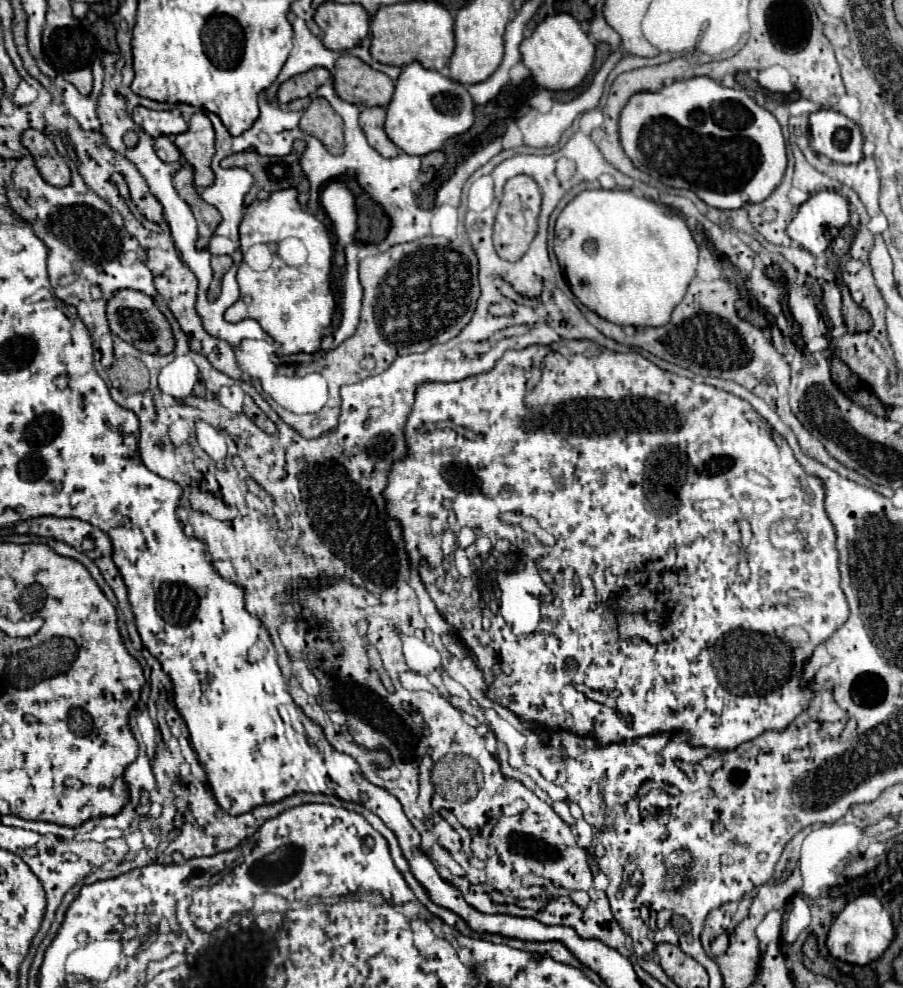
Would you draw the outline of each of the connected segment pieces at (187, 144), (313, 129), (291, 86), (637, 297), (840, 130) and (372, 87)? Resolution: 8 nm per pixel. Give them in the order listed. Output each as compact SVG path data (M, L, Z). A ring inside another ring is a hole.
M196 112L190 120L190 128L184 134L174 138L174 144L182 152L182 156L194 168L194 184L210 186L214 182L214 174L210 170L210 162L214 156L214 128L204 112Z
M316 98L304 110L300 118L300 130L316 136L330 154L344 152L344 136L342 136L342 118L332 110L332 106L324 98Z
M312 68L304 74L298 74L290 80L286 80L284 84L280 84L278 90L278 102L284 106L296 98L304 98L310 96L318 86L322 86L326 80L330 78L330 72L326 68Z
M584 190L580 192L564 210L562 214L558 216L556 220L556 238L554 238L554 252L556 252L556 258L558 258L558 264L564 272L564 276L568 278L568 284L572 288L572 294L584 304L588 306L590 310L594 310L600 318L608 320L608 322L614 322L614 324L620 324L620 326L662 326L670 320L670 314L672 310L682 302L682 298L686 296L686 290L688 290L688 284L690 280L694 278L696 274L696 264L698 264L698 244L694 242L686 222L682 216L674 214L670 208L666 208L664 204L658 204L646 196L636 196L632 190Z
M818 110L810 114L812 148L840 164L858 164L862 158L862 134L854 120L836 110Z
M340 56L332 70L332 78L336 94L350 104L388 106L394 94L394 82L386 74L372 70L354 56Z

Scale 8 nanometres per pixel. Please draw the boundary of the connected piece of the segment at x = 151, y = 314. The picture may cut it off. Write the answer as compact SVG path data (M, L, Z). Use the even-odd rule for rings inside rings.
M118 290L114 292L114 296L108 300L106 304L106 318L110 324L110 330L122 338L124 342L136 346L142 352L150 352L150 354L168 354L174 350L174 338L170 332L170 324L168 320L162 316L162 312L154 306L152 298L148 298L146 294L138 292L138 290Z

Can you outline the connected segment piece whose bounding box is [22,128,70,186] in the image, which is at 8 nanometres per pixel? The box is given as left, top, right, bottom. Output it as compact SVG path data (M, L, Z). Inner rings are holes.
M28 128L22 134L22 144L32 154L40 176L48 184L52 184L52 186L66 186L70 182L70 170L68 170L66 162L58 156L54 144L42 132Z

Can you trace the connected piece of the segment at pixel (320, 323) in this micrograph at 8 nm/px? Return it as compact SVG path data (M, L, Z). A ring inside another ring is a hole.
M294 188L278 190L268 200L254 200L240 222L240 248L248 250L252 244L266 244L276 252L276 242L296 236L304 240L308 248L308 260L300 268L288 268L284 264L274 264L268 272L254 272L248 264L238 268L240 300L232 304L224 318L228 322L240 322L244 318L254 318L264 332L268 332L278 344L280 356L298 352L318 352L322 332L328 328L334 312L334 296L330 292L330 264L332 264L332 244L328 238L326 224L316 220L312 214L304 212L298 204L298 194Z

